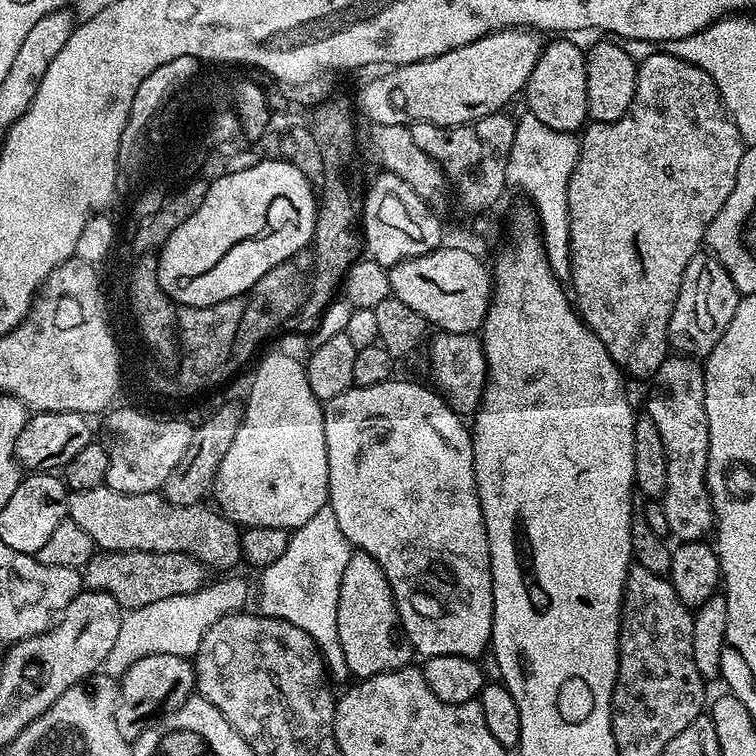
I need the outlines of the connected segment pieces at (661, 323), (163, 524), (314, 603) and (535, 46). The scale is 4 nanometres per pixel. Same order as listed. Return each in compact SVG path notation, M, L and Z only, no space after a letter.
M658 50L650 58L637 63L634 98L626 110L626 114L622 114L622 118L609 124L589 123L583 129L579 141L578 162L574 166L574 174L570 174L568 186L568 222L570 226L568 234L570 254L568 257L572 267L570 292L574 297L574 307L585 326L600 339L602 346L606 346L610 358L621 373L627 374L629 377L632 375L651 378L658 370L658 366L662 366L662 362L670 352L668 343L670 314L674 310L674 302L678 302L678 290L682 286L686 266L701 251L710 222L714 222L718 210L722 210L722 206L726 206L726 198L730 198L730 190L734 190L734 178L738 174L738 166L742 162L746 141L740 137L738 126L728 115L724 103L720 101L720 92L714 86L710 74L706 74L706 70L663 50Z
M101 486L90 490L78 490L68 497L68 519L78 522L81 530L86 530L96 543L97 549L106 552L177 552L193 556L209 570L232 568L241 563L241 529L227 520L215 507L201 502L190 506L176 506L164 499L160 492L146 494L122 494L118 490Z
M327 504L289 535L285 553L260 574L261 615L290 622L310 634L320 648L331 681L333 678L336 682L349 681L352 676L346 666L346 656L342 654L342 644L338 642L337 604L342 575L353 551L339 529L332 506Z
M504 28L501 32L491 32L489 36L483 36L478 38L474 42L470 42L466 46L458 46L454 50L450 50L446 54L438 54L434 58L429 60L419 60L413 64L402 64L399 66L389 67L381 76L376 76L373 80L368 80L360 88L360 104L358 100L358 108L364 111L366 121L373 124L384 123L385 125L404 124L411 126L414 124L421 124L422 122L430 122L431 124L437 124L438 126L446 126L447 128L453 128L455 124L469 124L475 120L480 120L483 116L488 116L492 112L498 112L507 109L507 104L515 98L516 95L523 93L528 87L528 79L530 74L534 70L534 66L538 62L540 52L544 49L545 41L541 39L535 31L525 30L523 28Z

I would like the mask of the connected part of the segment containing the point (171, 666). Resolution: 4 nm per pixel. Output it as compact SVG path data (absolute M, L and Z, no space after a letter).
M154 653L134 662L124 671L118 683L120 686L120 700L116 703L118 730L122 738L134 742L149 721L159 717L165 710L180 707L196 692L196 669L193 661L187 656Z

